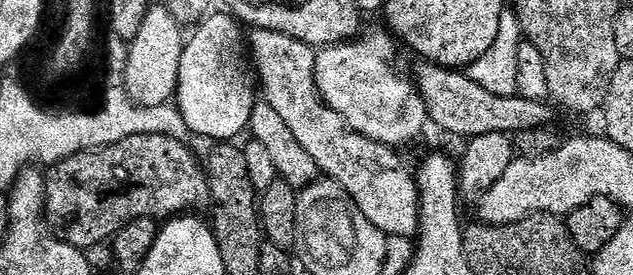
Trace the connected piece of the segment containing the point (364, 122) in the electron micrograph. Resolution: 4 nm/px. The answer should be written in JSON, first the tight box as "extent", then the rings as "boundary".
{"extent":[314,30,428,146],"boundary":[[[386,30],[368,32],[353,40],[347,40],[345,44],[332,44],[329,48],[323,48],[317,53],[314,73],[316,74],[318,89],[326,105],[332,110],[336,110],[336,114],[343,116],[346,125],[353,132],[364,134],[381,144],[391,146],[410,144],[425,130],[426,124],[428,125],[426,103],[420,94],[418,85],[407,73],[405,76],[398,69],[399,45],[396,43],[395,37]]]}

